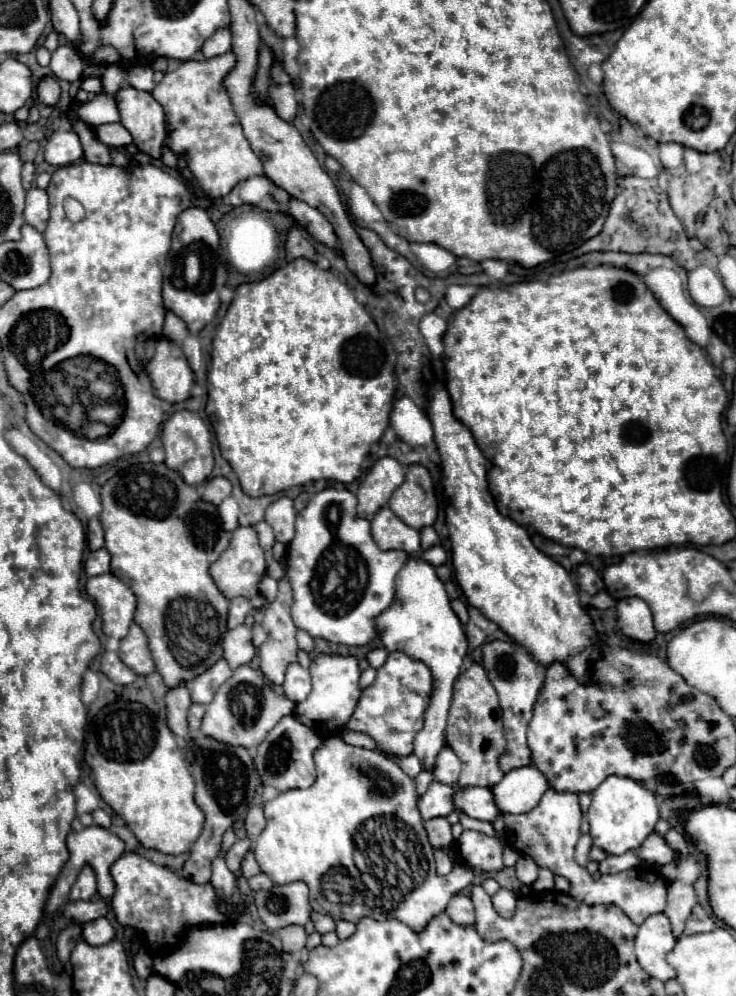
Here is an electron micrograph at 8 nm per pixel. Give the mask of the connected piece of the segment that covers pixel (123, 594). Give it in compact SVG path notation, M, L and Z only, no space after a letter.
M113 573L89 577L85 589L87 595L95 599L99 605L103 619L103 633L115 639L123 639L127 635L129 625L133 623L135 613L133 591Z

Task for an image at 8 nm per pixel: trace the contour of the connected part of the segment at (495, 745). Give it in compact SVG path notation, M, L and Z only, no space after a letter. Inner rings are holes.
M471 663L471 667L455 683L445 737L449 747L463 761L463 771L457 787L493 787L503 779L505 773L499 767L499 757L505 753L507 741L503 733L501 707L497 691L479 663Z

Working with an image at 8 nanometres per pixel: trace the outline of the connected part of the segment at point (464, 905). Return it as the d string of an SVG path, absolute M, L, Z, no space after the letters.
M455 895L449 905L447 905L447 915L457 923L457 925L473 925L475 923L475 911L469 895Z

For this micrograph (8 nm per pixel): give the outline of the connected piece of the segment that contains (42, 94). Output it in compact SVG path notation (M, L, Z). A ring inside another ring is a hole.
M45 77L45 79L41 79L41 81L39 81L39 87L37 87L37 95L39 95L39 101L41 101L43 105L49 105L49 107L57 105L57 101L59 101L59 97L61 97L61 87L59 87L57 79L55 79L55 77Z

